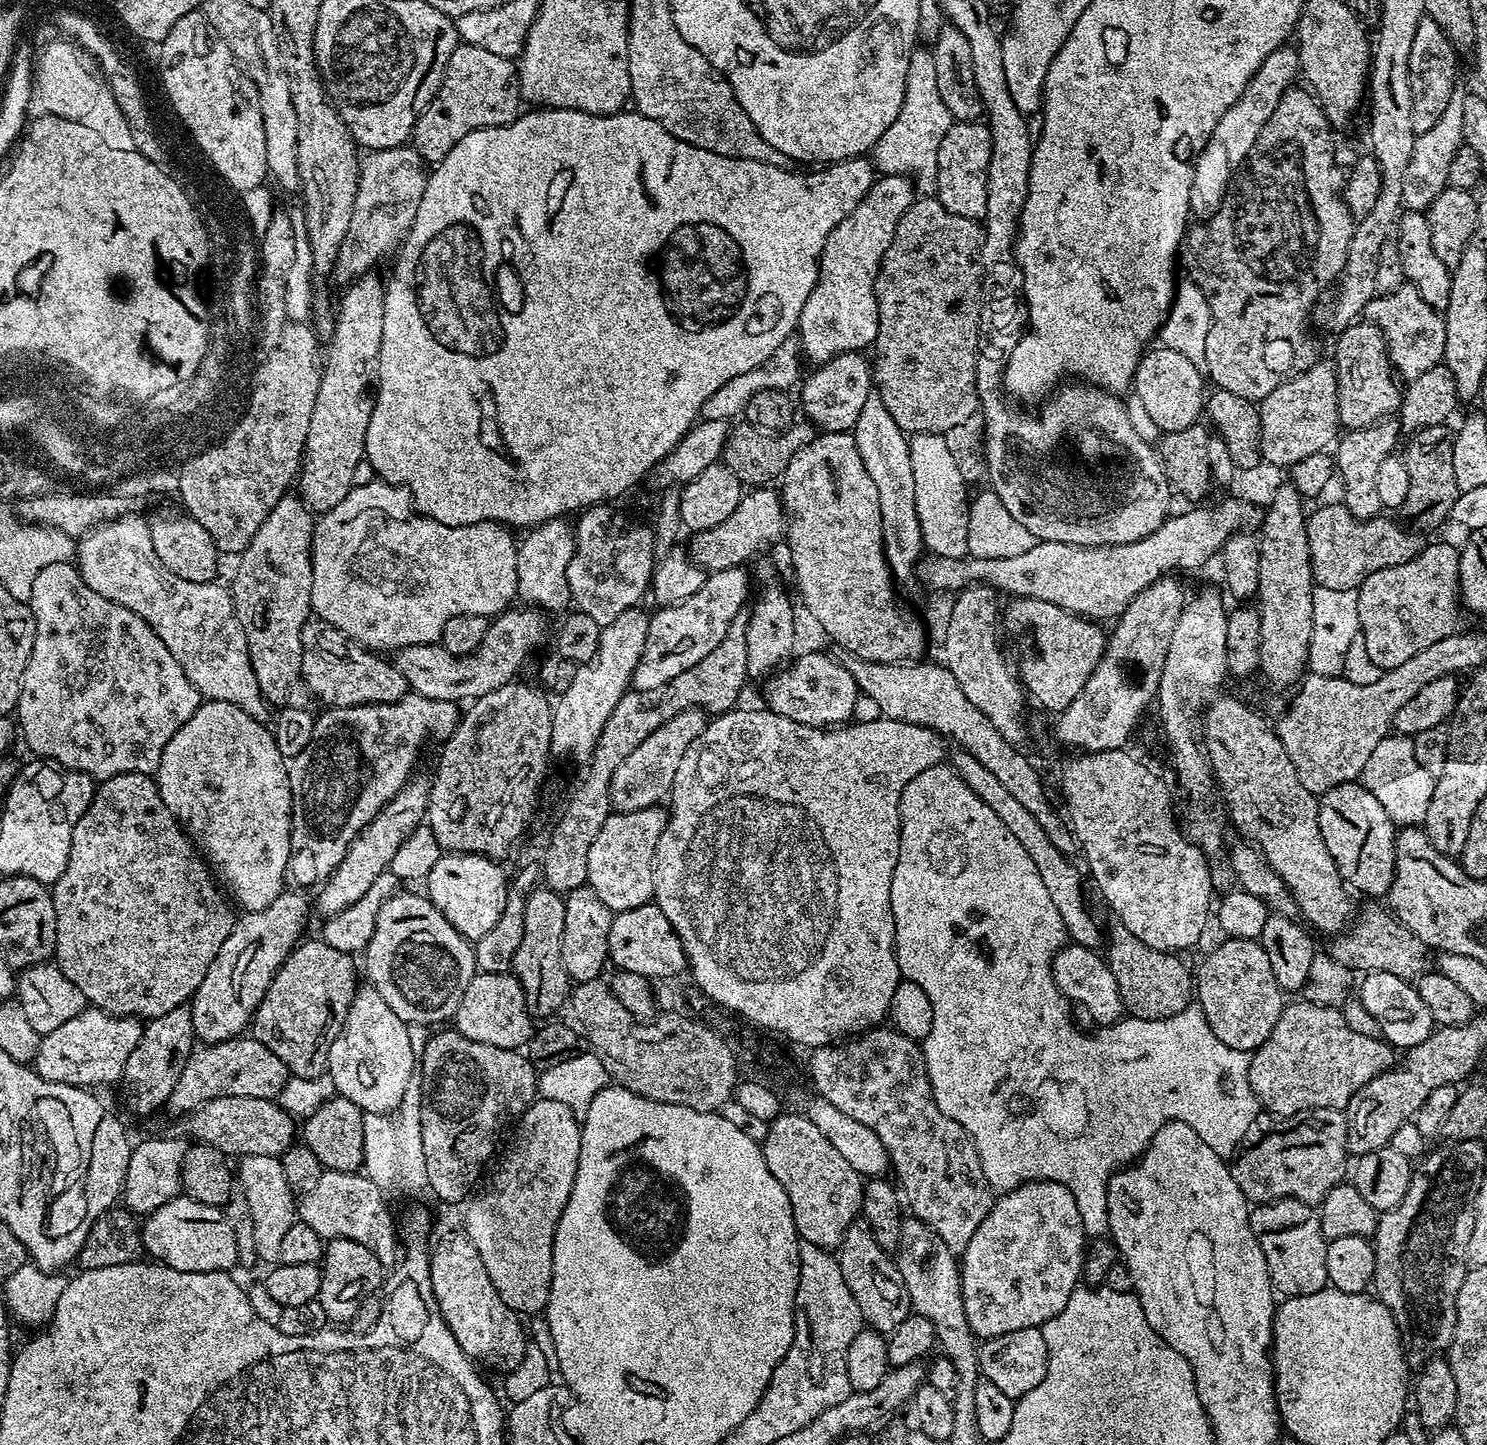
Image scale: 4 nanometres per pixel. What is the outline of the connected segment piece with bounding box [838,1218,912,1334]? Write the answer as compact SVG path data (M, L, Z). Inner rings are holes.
M857 1218L848 1227L838 1249L838 1259L842 1278L846 1278L846 1286L850 1286L854 1302L858 1302L858 1310L864 1315L865 1325L881 1334L894 1331L912 1312L912 1303L895 1259L884 1252L882 1246L878 1246L874 1230L870 1230L870 1222Z

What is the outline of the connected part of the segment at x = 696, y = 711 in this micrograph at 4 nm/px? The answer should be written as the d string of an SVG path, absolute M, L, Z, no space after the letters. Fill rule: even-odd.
M703 707L687 708L670 722L658 726L654 734L642 742L642 746L634 749L634 754L629 754L626 762L614 770L614 778L610 782L610 802L617 812L633 812L634 810L646 810L657 807L660 799L667 797L674 786L674 774L678 774L678 765L682 763L682 754L686 754L686 746L702 734L702 730L708 724L709 717Z

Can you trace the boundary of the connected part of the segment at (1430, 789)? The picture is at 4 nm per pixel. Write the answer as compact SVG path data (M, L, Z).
M1390 734L1385 740L1374 746L1374 754L1370 754L1370 762L1366 762L1362 783L1378 802L1382 802L1382 810L1390 814L1393 824L1397 826L1420 826L1426 818L1426 809L1430 806L1430 794L1434 794L1436 777L1430 774L1414 758L1414 746L1411 739L1399 734Z

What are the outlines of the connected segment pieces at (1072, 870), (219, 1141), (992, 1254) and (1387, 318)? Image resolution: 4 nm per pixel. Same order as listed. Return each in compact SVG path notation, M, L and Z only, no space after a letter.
M959 750L953 753L952 760L950 756L950 766L958 774L958 778L962 778L962 782L966 782L966 786L970 786L970 790L974 790L974 794L978 794L978 798L982 798L982 802L986 802L986 806L990 806L990 810L994 810L994 814L998 814L1002 822L1006 822L1010 834L1018 838L1018 843L1025 848L1026 854L1030 854L1034 866L1038 866L1038 874L1042 877L1046 891L1054 901L1058 914L1062 914L1064 929L1068 931L1068 940L1073 944L1099 949L1102 944L1102 924L1100 928L1099 922L1088 913L1088 904L1084 901L1084 888L1080 885L1080 872L1068 861L1071 859L1056 849L1054 842L1046 838L1046 830L1038 826L1038 818L1034 818L1034 814L1026 810L1026 806L1021 806L1011 796L1010 790L1006 790L1006 786L998 782L997 776L990 770L986 770L986 766L978 762L978 758L974 758L974 754Z
M214 1098L187 1113L185 1120L188 1121L184 1128L193 1141L214 1146L229 1158L250 1154L281 1156L292 1147L298 1136L298 1124L293 1116L279 1102L266 1098Z
M1031 1180L997 1195L959 1261L964 1313L973 1336L983 1342L998 1334L1010 1334L1010 1330L1040 1328L1054 1318L1081 1283L1085 1251L1082 1214L1078 1214L1078 1202L1066 1186L1053 1180Z
M1410 282L1398 286L1398 290L1380 294L1365 306L1363 315L1376 324L1388 343L1388 361L1401 381L1407 382L1426 374L1443 361L1446 350L1444 317L1437 309L1420 297L1420 292Z

